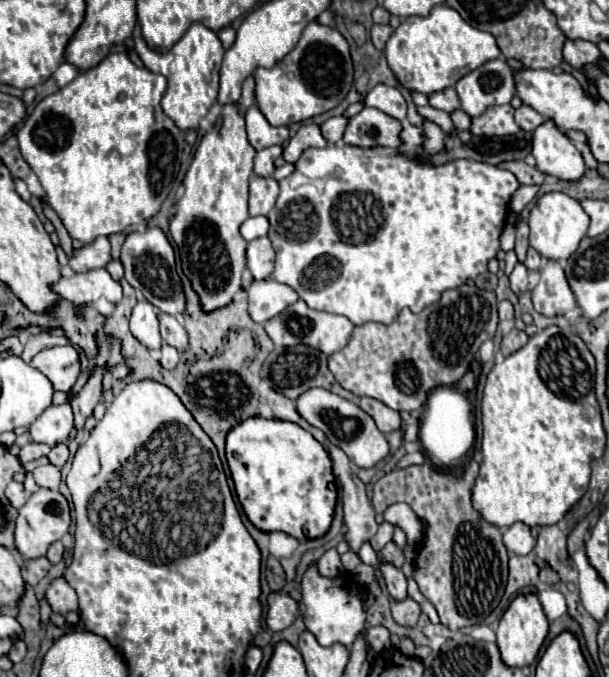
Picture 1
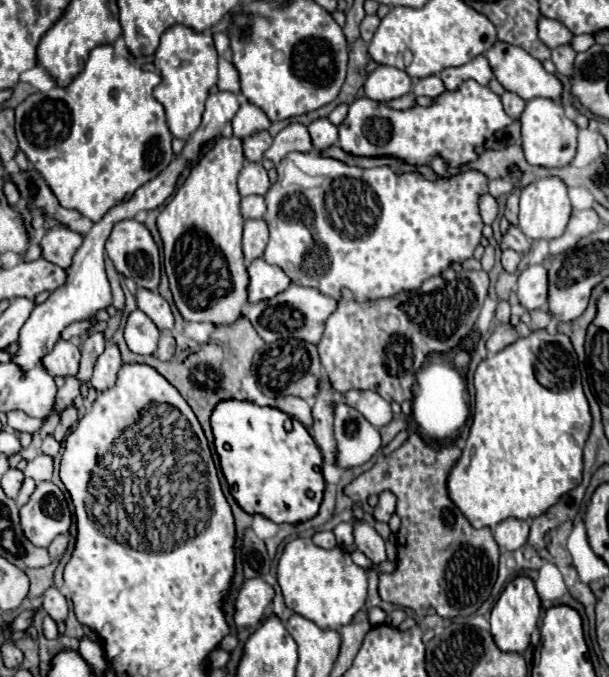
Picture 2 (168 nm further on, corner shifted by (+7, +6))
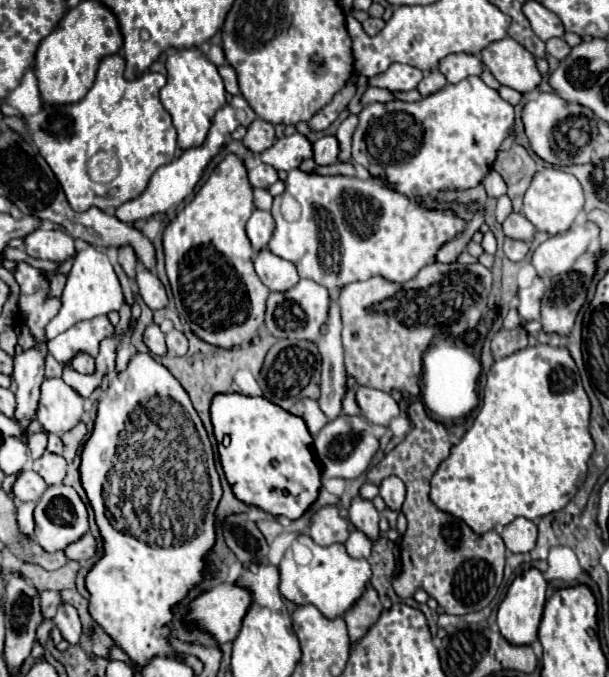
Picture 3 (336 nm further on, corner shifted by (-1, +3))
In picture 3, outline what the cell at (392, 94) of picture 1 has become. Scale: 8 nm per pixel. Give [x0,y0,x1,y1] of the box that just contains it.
[368,64,422,92]

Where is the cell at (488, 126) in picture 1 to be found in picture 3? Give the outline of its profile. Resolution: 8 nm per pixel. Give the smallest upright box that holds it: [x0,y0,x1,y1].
[352,76,516,198]

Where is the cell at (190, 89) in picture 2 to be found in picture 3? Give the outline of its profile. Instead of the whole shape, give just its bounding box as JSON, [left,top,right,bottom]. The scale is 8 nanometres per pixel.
[160,48,226,150]

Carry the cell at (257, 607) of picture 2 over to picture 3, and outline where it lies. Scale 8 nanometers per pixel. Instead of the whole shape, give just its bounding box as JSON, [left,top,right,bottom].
[186,582,252,644]

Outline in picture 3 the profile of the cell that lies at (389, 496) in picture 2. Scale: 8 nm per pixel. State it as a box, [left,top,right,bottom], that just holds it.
[380,476,406,512]

